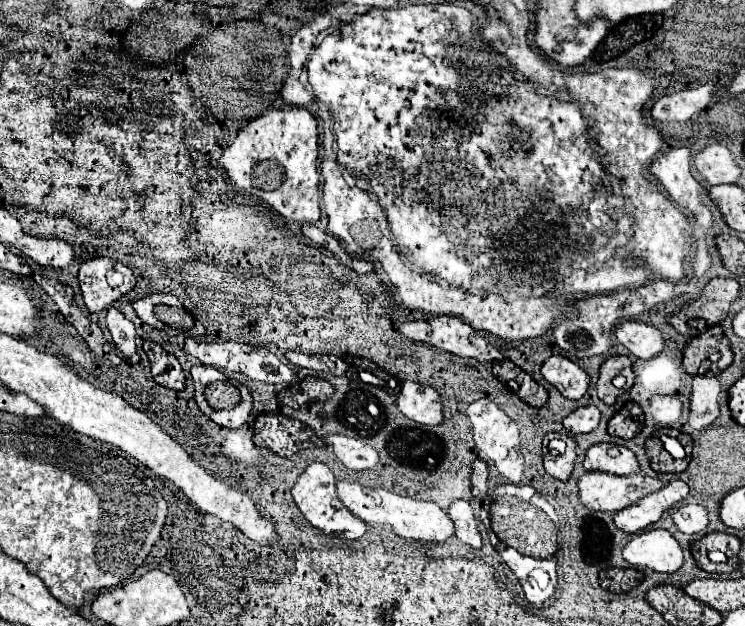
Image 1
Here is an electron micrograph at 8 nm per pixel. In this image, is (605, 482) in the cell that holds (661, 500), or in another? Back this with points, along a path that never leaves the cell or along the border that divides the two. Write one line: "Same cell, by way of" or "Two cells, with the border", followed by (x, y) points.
Two cells, with the border (617, 512), (623, 508), (631, 507), (634, 503), (637, 503), (637, 500), (643, 499), (646, 495), (660, 491), (665, 485)

